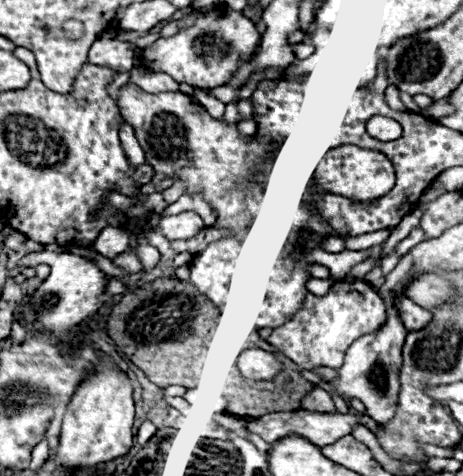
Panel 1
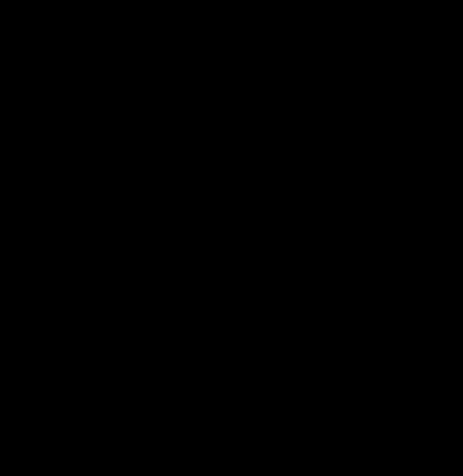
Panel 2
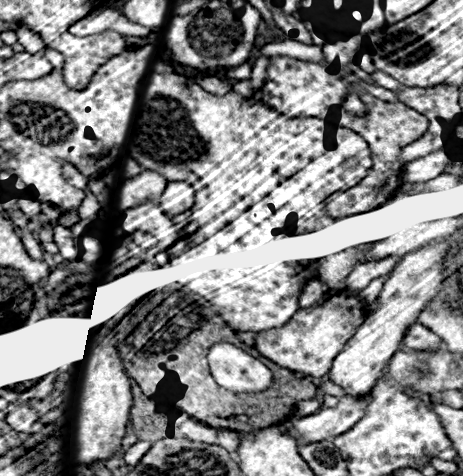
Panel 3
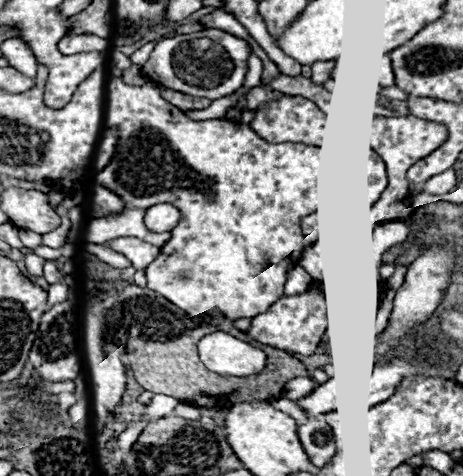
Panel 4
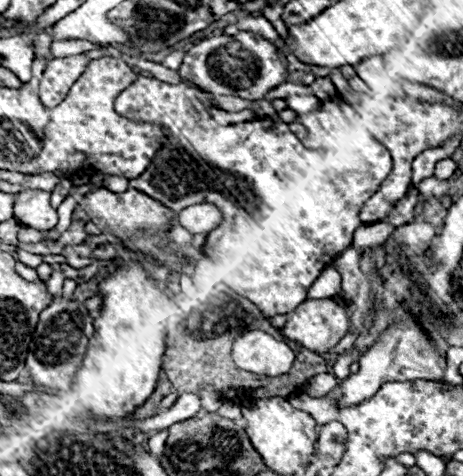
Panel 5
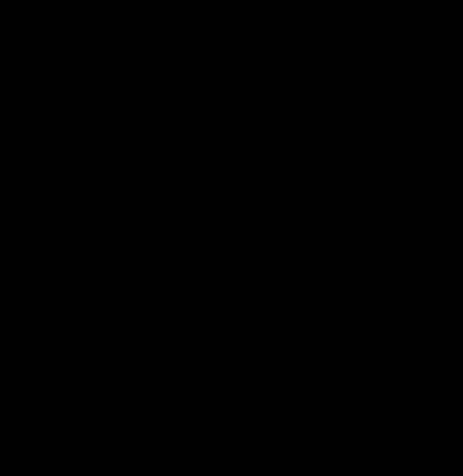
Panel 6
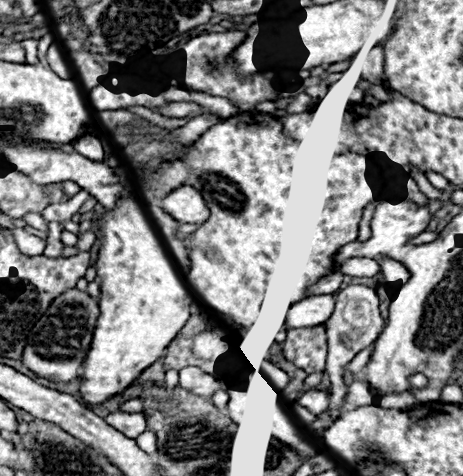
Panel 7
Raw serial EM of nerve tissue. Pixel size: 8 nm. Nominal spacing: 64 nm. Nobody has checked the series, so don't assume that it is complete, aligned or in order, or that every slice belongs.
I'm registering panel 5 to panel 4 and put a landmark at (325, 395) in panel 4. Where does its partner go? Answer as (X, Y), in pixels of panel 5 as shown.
(344, 395)

